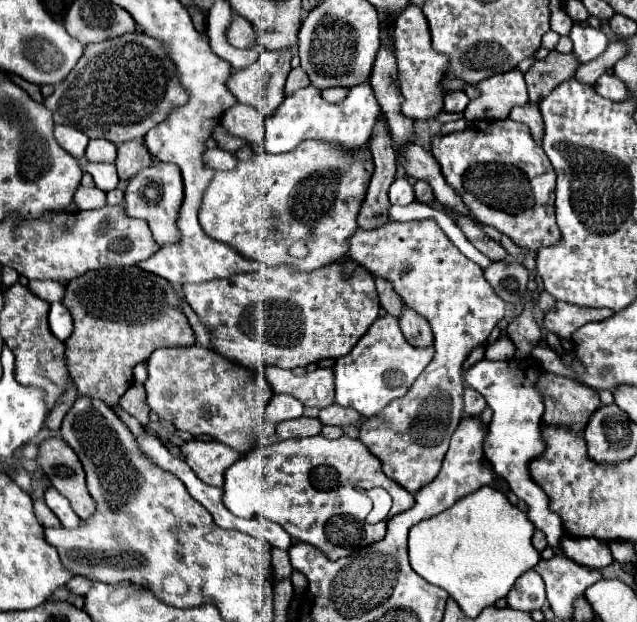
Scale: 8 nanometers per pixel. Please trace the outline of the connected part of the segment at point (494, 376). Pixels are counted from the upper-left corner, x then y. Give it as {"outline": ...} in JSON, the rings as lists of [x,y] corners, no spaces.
{"outline":[[[512,359],[510,362],[480,360],[466,372],[466,384],[478,390],[492,408],[490,434],[484,440],[484,456],[494,466],[496,474],[508,482],[510,490],[528,506],[528,520],[534,524],[534,528],[545,534],[550,547],[556,548],[564,534],[562,522],[554,512],[550,512],[548,496],[536,488],[528,474],[528,462],[544,450],[544,442],[540,438],[544,404],[542,396],[534,388],[538,376],[543,373],[543,369],[538,367],[541,366],[532,359]]]}

